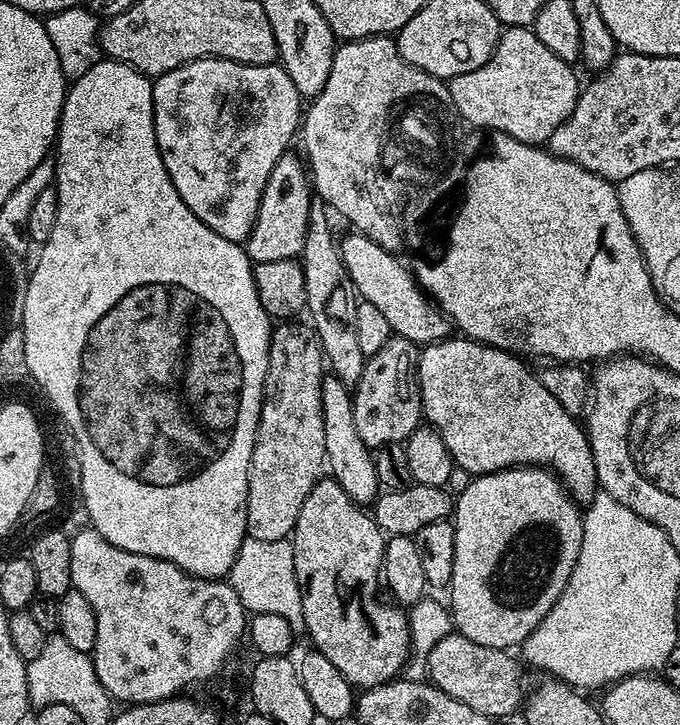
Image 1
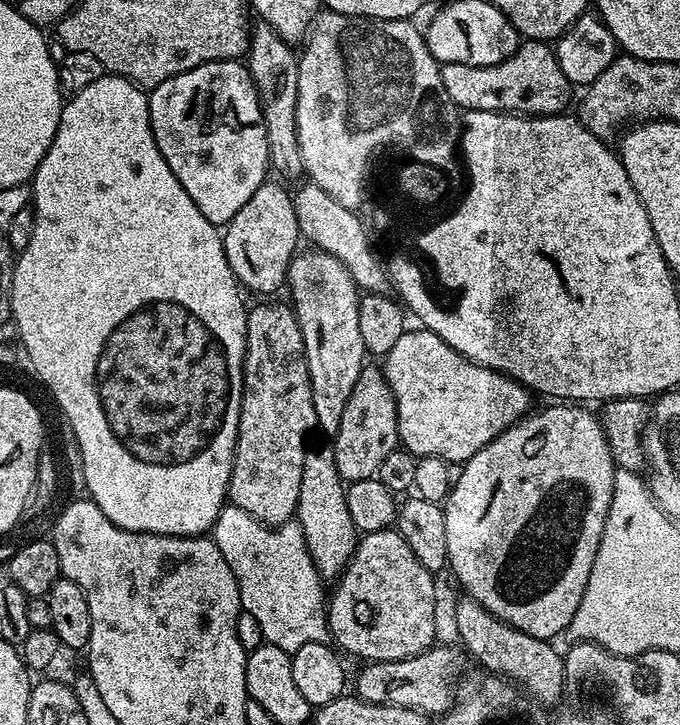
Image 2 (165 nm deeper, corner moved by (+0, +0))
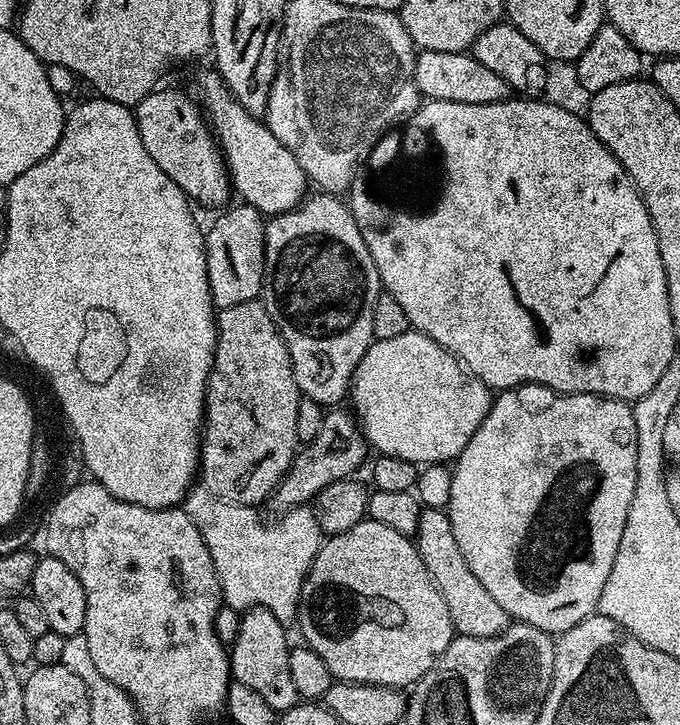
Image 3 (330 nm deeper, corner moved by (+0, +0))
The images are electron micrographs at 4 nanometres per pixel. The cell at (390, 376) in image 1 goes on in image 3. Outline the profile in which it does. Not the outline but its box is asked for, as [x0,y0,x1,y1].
[270,410,370,514]

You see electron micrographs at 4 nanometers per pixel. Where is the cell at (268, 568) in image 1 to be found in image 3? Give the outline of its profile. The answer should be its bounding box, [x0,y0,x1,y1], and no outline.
[182,486,325,626]

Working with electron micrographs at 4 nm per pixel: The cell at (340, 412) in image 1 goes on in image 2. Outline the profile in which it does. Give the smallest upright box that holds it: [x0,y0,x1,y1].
[287,250,366,438]

